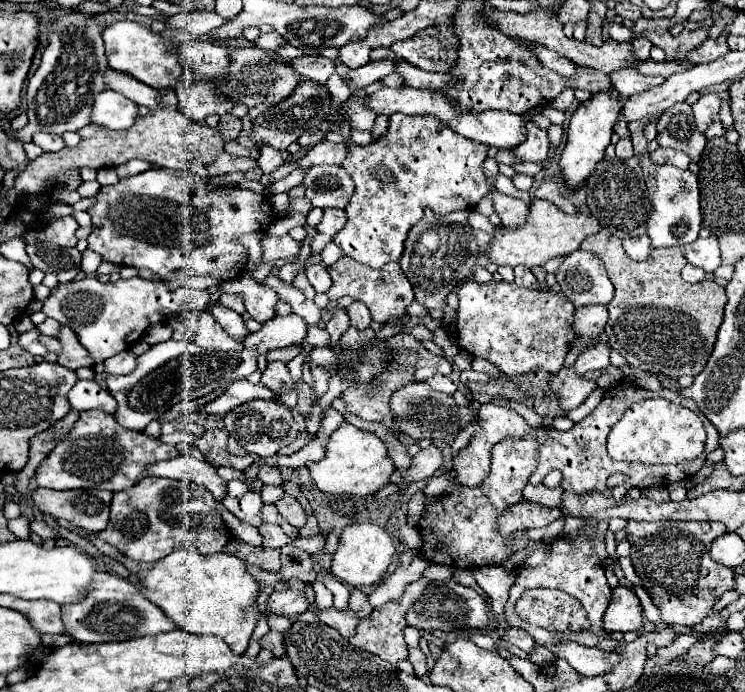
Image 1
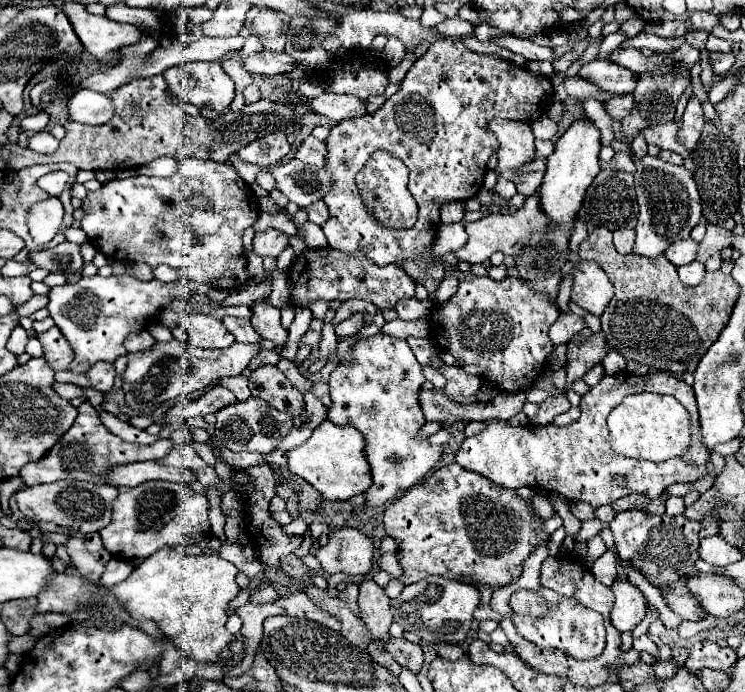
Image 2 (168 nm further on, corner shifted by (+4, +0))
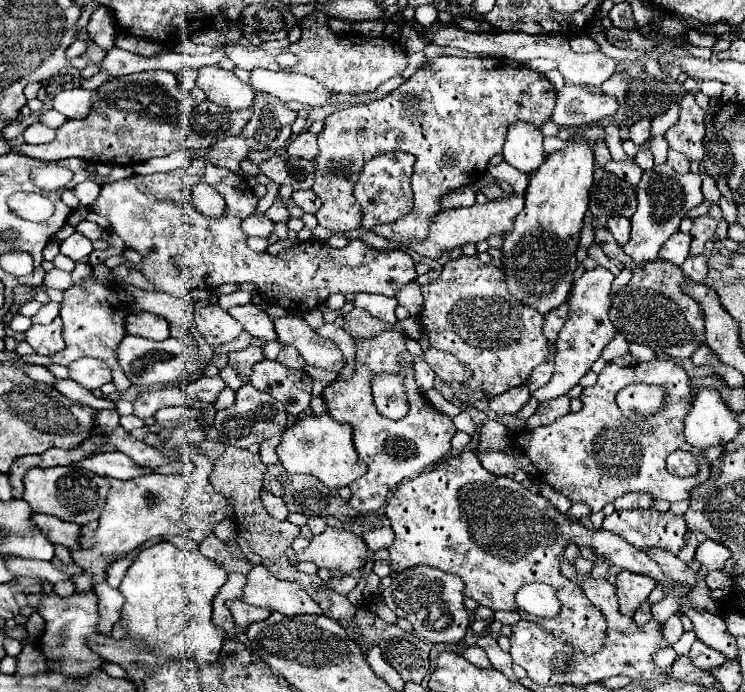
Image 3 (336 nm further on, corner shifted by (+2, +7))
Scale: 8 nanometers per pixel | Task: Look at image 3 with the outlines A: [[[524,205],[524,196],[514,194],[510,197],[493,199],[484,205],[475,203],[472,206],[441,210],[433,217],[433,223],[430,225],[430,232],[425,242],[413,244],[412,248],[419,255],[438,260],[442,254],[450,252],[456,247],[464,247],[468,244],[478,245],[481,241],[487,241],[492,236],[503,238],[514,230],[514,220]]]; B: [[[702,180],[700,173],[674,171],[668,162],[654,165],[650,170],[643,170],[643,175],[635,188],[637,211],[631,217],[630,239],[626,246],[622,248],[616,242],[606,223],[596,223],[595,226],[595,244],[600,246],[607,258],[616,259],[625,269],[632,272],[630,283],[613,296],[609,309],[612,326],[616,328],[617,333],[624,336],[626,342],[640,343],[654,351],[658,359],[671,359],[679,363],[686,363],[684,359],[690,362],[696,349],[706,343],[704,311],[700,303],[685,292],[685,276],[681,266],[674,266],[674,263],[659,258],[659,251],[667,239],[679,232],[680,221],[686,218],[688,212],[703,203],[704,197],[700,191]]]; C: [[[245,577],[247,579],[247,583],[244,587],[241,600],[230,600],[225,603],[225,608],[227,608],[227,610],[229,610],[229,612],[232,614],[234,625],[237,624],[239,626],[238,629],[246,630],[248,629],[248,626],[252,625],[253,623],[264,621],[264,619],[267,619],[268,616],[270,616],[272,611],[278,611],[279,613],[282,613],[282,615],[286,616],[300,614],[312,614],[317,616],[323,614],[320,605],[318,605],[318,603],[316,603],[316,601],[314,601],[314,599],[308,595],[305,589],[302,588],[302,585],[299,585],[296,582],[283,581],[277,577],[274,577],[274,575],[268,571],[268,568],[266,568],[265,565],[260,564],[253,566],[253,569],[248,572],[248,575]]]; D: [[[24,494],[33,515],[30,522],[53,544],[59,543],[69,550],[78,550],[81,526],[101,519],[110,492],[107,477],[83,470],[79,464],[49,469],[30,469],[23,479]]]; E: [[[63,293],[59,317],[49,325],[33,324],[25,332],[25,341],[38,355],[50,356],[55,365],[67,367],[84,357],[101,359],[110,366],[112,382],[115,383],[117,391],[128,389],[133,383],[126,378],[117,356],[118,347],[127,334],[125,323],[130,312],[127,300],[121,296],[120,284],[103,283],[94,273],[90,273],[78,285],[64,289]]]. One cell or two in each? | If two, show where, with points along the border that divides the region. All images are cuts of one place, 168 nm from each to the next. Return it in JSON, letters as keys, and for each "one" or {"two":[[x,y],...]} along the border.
{"A":"one","B":{"two":[[623,247],[623,250],[639,263],[658,258]]},"C":{"two":[[240,600],[256,606],[272,610]]},"D":{"two":[[33,514],[49,514],[65,521],[74,522],[80,526]]},"E":{"two":[[59,316],[62,321],[61,335],[65,346],[62,350],[50,356]]}}

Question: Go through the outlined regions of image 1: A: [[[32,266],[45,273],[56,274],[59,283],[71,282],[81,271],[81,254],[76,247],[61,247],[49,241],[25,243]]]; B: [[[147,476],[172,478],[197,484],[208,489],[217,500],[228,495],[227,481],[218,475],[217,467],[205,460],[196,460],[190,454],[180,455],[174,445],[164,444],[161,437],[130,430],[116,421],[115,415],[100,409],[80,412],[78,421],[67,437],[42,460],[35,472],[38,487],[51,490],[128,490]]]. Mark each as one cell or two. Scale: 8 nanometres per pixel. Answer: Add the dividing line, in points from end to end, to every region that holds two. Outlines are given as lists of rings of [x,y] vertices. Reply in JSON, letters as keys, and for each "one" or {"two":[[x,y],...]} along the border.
{"A":"one","B":{"two":[[181,455],[153,463],[144,472],[147,475]]}}

